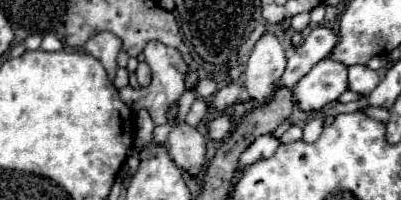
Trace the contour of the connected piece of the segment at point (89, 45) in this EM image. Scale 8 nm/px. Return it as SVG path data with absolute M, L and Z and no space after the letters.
M100 30L86 42L84 48L90 56L98 58L104 64L108 76L114 78L116 68L118 68L116 58L118 58L118 52L122 50L122 40L116 34L110 34L108 30Z

